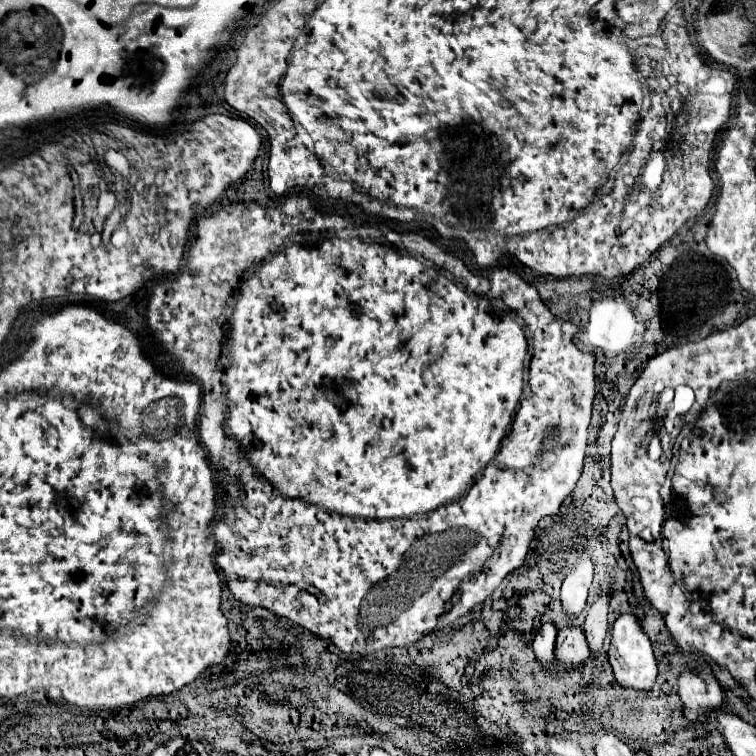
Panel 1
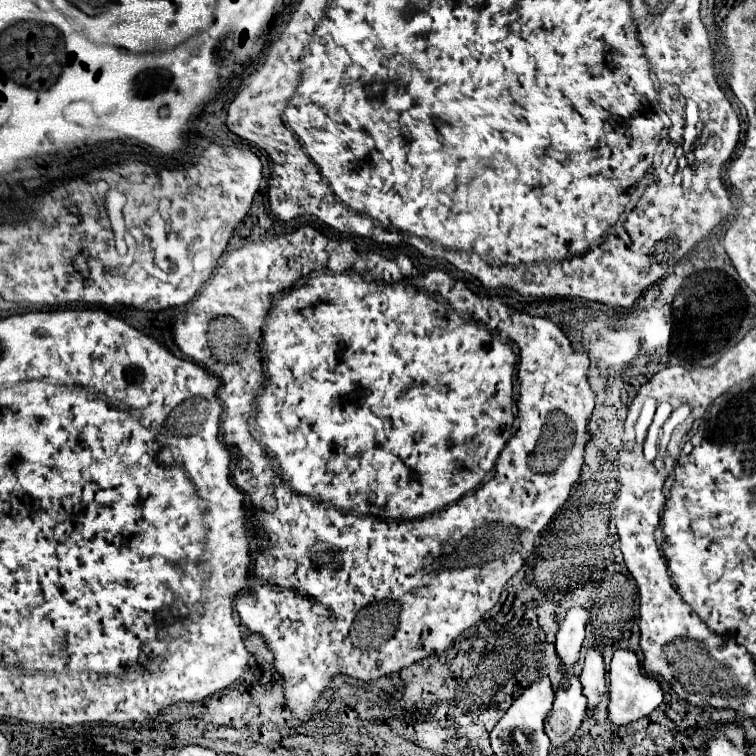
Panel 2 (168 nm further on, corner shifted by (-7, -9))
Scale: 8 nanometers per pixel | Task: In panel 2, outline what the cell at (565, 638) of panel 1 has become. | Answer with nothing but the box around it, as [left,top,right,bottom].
[544,678,584,748]

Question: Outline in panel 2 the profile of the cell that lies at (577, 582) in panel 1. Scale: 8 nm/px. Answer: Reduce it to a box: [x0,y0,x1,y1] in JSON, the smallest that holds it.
[554,606,588,674]

